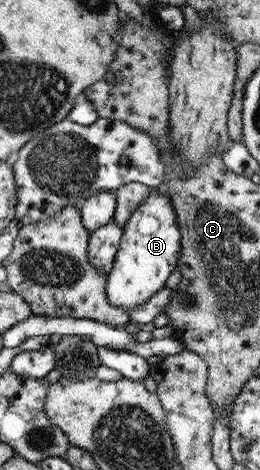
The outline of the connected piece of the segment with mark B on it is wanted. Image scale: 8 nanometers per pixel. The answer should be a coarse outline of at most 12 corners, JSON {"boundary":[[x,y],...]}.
{"boundary":[[151,188],[125,224],[107,275],[128,313],[165,287],[181,232],[171,198]]}

